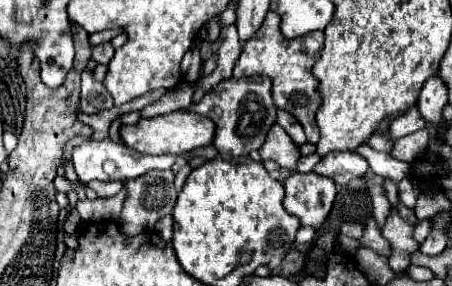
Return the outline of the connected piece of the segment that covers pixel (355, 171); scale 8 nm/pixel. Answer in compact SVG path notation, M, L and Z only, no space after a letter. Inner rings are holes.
M330 152L314 166L316 174L332 178L336 184L342 186L354 178L366 176L368 170L368 160L358 152Z

